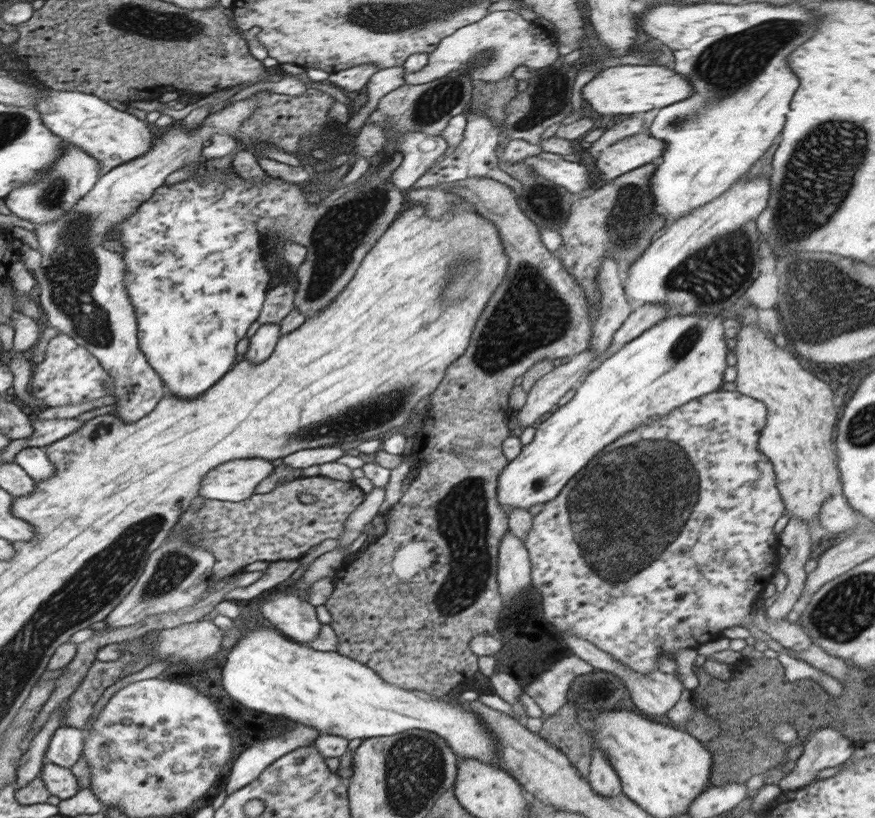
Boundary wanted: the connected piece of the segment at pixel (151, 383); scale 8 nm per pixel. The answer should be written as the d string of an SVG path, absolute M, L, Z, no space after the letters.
M256 96L247 97L209 113L194 130L187 129L181 122L158 131L148 152L111 168L73 210L58 220L34 223L42 262L41 267L31 273L40 287L36 300L46 316L47 326L86 348L114 378L116 402L113 405L116 409L109 414L118 416L126 424L153 412L167 393L160 376L150 367L138 345L137 319L124 284L127 266L123 253L112 252L102 244L115 235L115 224L133 215L138 205L145 203L163 185L166 176L196 162L212 135L234 137L236 133L243 134L244 124L256 112L257 104Z

